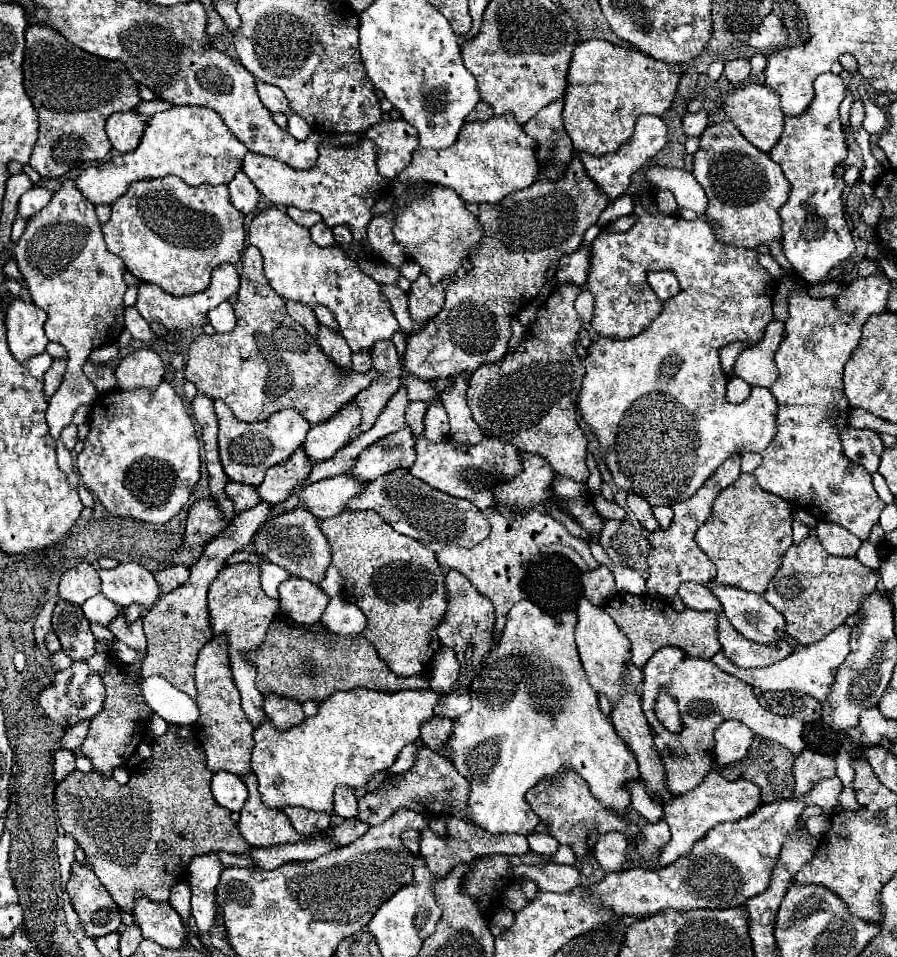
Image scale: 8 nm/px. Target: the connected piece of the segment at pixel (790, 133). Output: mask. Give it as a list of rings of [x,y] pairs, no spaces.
[[[820,74],[814,82],[814,90],[816,96],[806,112],[784,118],[784,132],[770,150],[770,158],[782,168],[790,182],[790,196],[778,210],[782,218],[782,254],[792,264],[794,272],[812,286],[820,284],[834,264],[854,254],[854,240],[842,202],[846,182],[834,176],[834,168],[844,164],[848,154],[838,116],[838,106],[844,100],[847,87],[836,74]]]

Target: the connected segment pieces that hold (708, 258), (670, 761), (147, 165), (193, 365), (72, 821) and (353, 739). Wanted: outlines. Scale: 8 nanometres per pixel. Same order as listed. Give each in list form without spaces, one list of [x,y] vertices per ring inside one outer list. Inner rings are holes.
[[[646,190],[634,194],[632,214],[636,216],[636,224],[628,232],[610,234],[604,230],[592,242],[594,264],[588,276],[590,290],[584,290],[576,300],[576,310],[592,338],[588,356],[582,360],[586,374],[578,408],[582,410],[584,422],[600,440],[600,454],[616,486],[642,496],[650,506],[672,506],[688,500],[728,456],[762,452],[777,432],[777,402],[770,390],[754,386],[743,403],[726,402],[728,378],[718,360],[720,348],[730,342],[748,342],[754,346],[762,340],[766,324],[774,318],[772,296],[776,280],[760,268],[756,250],[716,240],[712,228],[702,218],[688,222],[676,214],[660,214],[652,194]],[[659,270],[674,272],[680,282],[680,292],[664,302],[664,310],[647,280],[648,272]]]
[[[666,646],[658,650],[648,664],[642,668],[644,682],[642,682],[642,708],[648,718],[648,724],[652,728],[654,736],[654,750],[658,752],[664,770],[666,770],[666,786],[668,790],[676,794],[686,794],[690,788],[696,788],[704,776],[712,770],[714,760],[714,730],[726,722],[726,720],[738,720],[742,724],[754,724],[754,734],[780,742],[786,750],[790,750],[794,756],[798,756],[806,744],[802,740],[802,728],[804,724],[796,718],[782,718],[776,714],[770,714],[758,704],[758,698],[754,690],[748,688],[746,682],[728,676],[722,672],[712,660],[692,658],[684,650],[678,650],[674,646]],[[668,688],[668,692],[678,700],[680,714],[682,714],[682,732],[672,734],[668,732],[654,714],[656,696],[660,690]]]
[[[174,106],[168,112],[154,114],[146,132],[140,140],[140,146],[132,154],[112,156],[100,166],[86,168],[76,180],[76,188],[82,196],[96,204],[112,204],[118,200],[132,182],[146,178],[178,176],[188,186],[200,184],[230,184],[234,174],[240,170],[246,146],[242,146],[236,136],[226,128],[222,118],[214,110],[200,106]]]
[[[248,246],[242,254],[242,274],[240,274],[240,290],[238,300],[234,304],[234,314],[238,318],[236,328],[230,334],[200,334],[190,344],[190,358],[186,364],[186,380],[194,382],[200,392],[210,396],[212,400],[222,400],[232,414],[242,422],[262,422],[268,420],[274,412],[284,408],[298,410],[304,420],[310,424],[322,424],[332,418],[344,404],[348,404],[358,390],[368,388],[370,380],[374,380],[374,370],[368,374],[358,374],[354,370],[346,372],[338,368],[316,344],[316,340],[290,318],[286,312],[284,298],[270,288],[264,272],[262,272],[262,256],[258,248]]]
[[[170,724],[166,734],[152,742],[152,750],[154,750],[152,758],[144,760],[140,766],[136,766],[134,772],[130,772],[128,784],[118,784],[114,778],[104,778],[96,770],[88,774],[72,772],[70,776],[66,776],[56,786],[54,794],[58,804],[58,816],[62,828],[68,834],[72,834],[74,840],[80,844],[94,874],[98,876],[98,880],[108,890],[108,894],[112,896],[112,900],[118,904],[120,910],[134,914],[134,902],[138,898],[148,898],[152,902],[168,902],[172,886],[186,880],[188,876],[192,888],[192,900],[190,900],[192,916],[200,932],[210,932],[210,928],[214,926],[214,890],[222,872],[218,856],[212,852],[224,850],[224,852],[242,854],[250,850],[250,844],[242,840],[242,834],[238,832],[230,810],[220,808],[212,798],[210,792],[212,772],[206,768],[206,754],[198,738],[178,740],[176,726]]]
[[[350,690],[326,698],[318,714],[290,730],[278,730],[264,718],[254,730],[252,772],[258,778],[262,802],[272,810],[302,806],[332,814],[332,796],[338,784],[364,786],[378,770],[388,770],[400,750],[420,738],[422,722],[434,718],[432,708],[440,694],[434,690]]]

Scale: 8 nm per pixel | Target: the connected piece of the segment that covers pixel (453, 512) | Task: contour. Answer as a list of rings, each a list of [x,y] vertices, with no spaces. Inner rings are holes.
[[[394,470],[388,476],[382,476],[366,484],[366,492],[350,500],[346,510],[376,510],[384,522],[388,522],[396,532],[420,540],[422,544],[446,542],[458,544],[462,548],[472,548],[480,544],[490,534],[490,522],[472,502],[448,496],[422,484],[408,470]]]

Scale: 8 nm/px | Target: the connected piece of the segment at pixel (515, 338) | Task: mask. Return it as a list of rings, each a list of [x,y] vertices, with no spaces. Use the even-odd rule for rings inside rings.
[[[518,318],[512,320],[512,338],[510,338],[510,350],[514,350],[522,338],[522,334],[526,332],[526,328],[522,326],[522,322]]]

